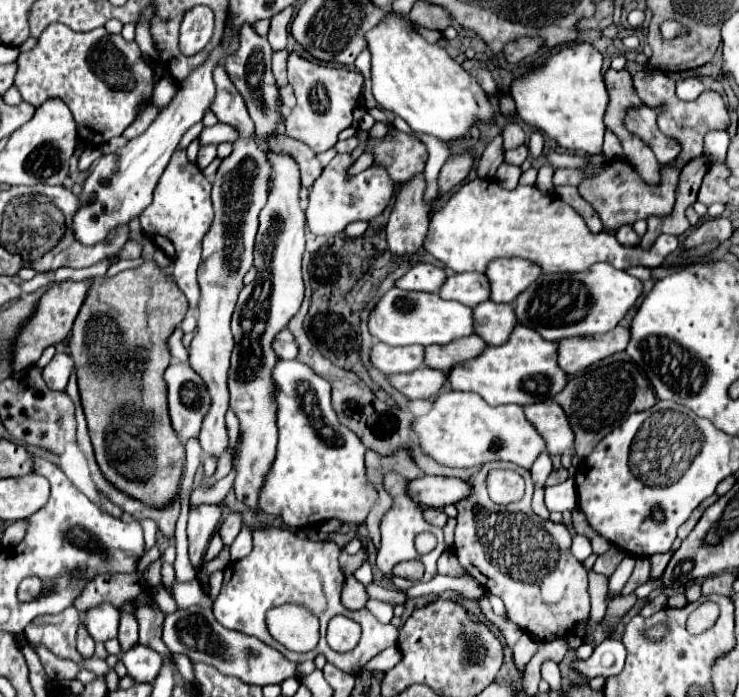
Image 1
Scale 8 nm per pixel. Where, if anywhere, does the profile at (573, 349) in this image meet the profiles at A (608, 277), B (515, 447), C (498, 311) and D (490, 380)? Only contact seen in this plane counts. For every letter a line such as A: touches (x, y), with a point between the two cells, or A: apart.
A: touches (587, 335)
B: apart
C: apart
D: touches (556, 361)

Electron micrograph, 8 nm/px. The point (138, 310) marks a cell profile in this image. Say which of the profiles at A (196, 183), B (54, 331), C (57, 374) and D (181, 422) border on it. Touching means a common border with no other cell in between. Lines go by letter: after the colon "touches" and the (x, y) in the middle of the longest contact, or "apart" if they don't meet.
A: touches (179, 288)
B: touches (79, 308)
C: touches (73, 361)
D: touches (167, 405)

